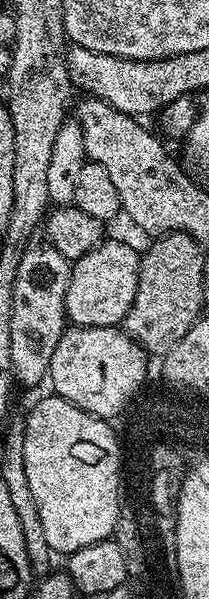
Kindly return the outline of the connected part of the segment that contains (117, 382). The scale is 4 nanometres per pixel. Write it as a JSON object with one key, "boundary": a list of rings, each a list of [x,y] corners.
{"boundary":[[[73,326],[65,329],[62,340],[58,340],[58,348],[54,348],[54,356],[50,356],[50,368],[47,381],[52,382],[55,397],[70,400],[78,408],[90,412],[95,418],[112,420],[112,417],[135,396],[148,374],[149,355],[144,347],[139,346],[130,333],[120,326]]]}

